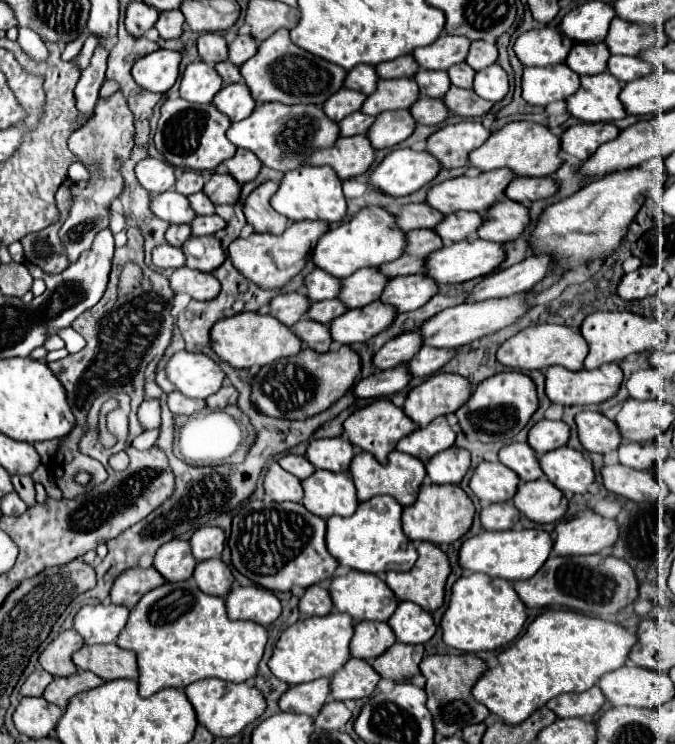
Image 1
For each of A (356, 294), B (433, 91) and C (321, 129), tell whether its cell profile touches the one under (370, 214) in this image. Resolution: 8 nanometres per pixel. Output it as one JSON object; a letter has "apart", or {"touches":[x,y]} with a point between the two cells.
{"A":{"touches":[358,269]},"B":"apart","C":"apart"}

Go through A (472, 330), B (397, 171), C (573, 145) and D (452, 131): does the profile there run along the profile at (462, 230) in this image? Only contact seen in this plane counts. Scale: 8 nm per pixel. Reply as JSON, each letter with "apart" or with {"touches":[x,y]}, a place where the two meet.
{"A":"apart","B":"apart","C":"apart","D":"apart"}

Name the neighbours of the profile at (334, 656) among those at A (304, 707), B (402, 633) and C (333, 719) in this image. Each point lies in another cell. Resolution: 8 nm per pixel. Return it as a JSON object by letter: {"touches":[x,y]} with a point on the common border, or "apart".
{"A":{"touches":[310,681]},"B":"apart","C":"apart"}

